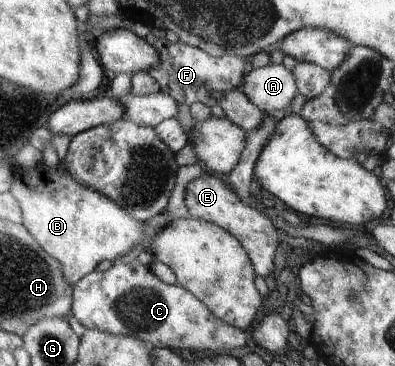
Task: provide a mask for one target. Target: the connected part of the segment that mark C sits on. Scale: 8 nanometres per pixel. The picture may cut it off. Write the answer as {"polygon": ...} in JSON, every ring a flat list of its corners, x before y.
{"polygon":[[113,264,106,272,94,270,84,275,73,286,73,303,70,315,75,316,86,329,98,329,113,335,131,336,140,339,152,348,180,350,232,350,250,344,247,331,222,322,214,313,181,284,168,284,158,278,148,266,139,264]]}

